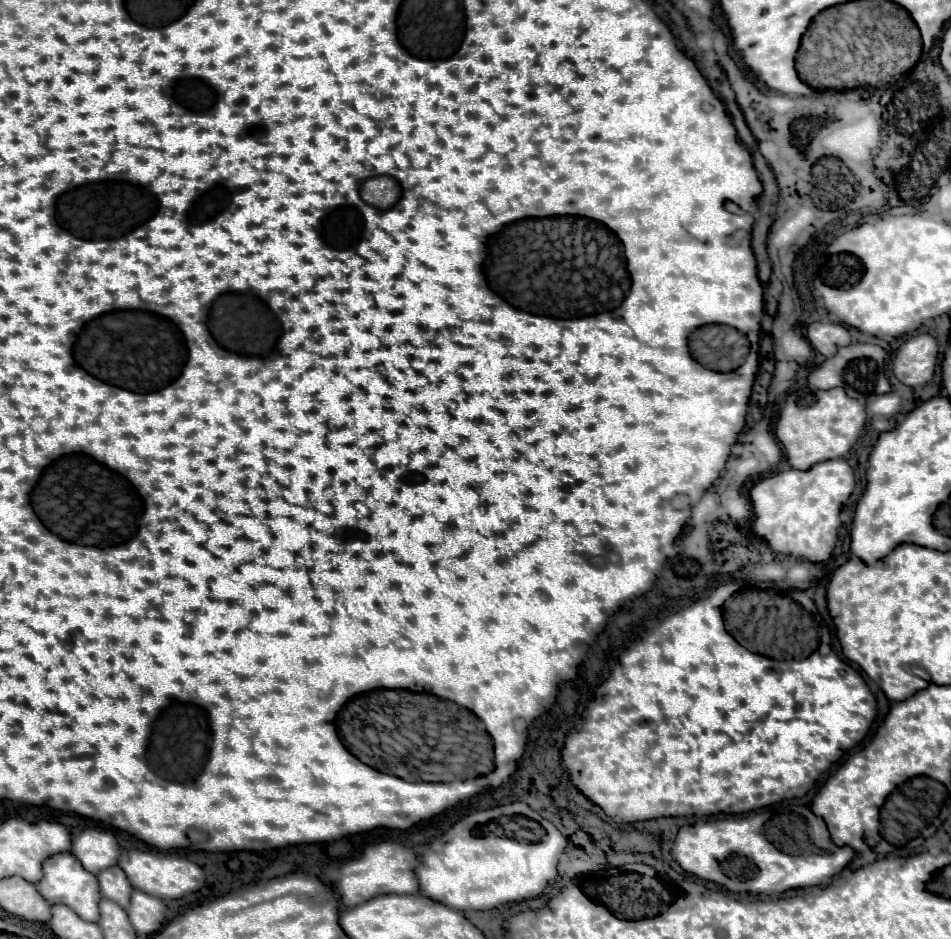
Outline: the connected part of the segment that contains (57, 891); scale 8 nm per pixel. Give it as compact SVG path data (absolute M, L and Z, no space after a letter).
M58 853L44 861L44 877L36 883L38 893L50 903L50 905L66 905L72 911L76 911L84 921L98 921L98 881L92 873L88 873L72 853Z

